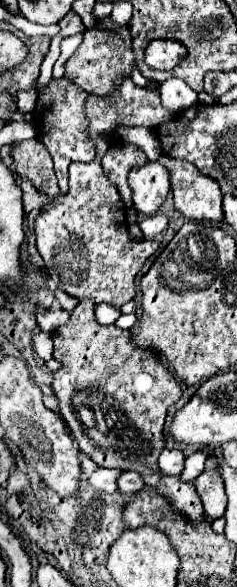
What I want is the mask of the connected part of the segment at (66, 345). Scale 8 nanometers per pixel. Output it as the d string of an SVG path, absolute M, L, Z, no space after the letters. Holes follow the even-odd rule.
M90 300L78 302L78 306L70 312L70 320L68 320L64 326L60 326L60 328L56 328L56 330L52 332L52 340L54 340L54 358L62 364L62 368L54 374L52 390L54 390L56 398L58 398L58 412L60 412L62 418L66 420L68 428L76 434L76 442L78 442L80 450L82 450L84 454L88 454L98 466L104 466L104 468L120 468L120 470L134 470L134 472L138 472L138 474L144 478L144 482L146 482L148 486L152 486L156 492L160 492L164 498L168 498L168 502L172 504L172 510L174 510L174 512L178 512L178 514L182 514L184 518L194 520L194 522L204 520L204 508L202 508L202 502L200 502L200 496L198 496L194 484L186 484L186 482L182 482L178 476L166 476L166 474L162 474L160 468L158 468L158 456L160 456L160 452L162 452L162 448L164 448L164 434L162 434L162 428L164 428L166 410L168 410L172 404L176 404L178 398L180 398L180 394L182 394L182 392L180 392L180 384L178 384L178 380L172 376L172 372L158 360L156 354L146 352L146 350L140 350L140 348L136 348L134 344L130 344L130 336L124 334L124 330L120 330L120 328L116 328L116 326L100 326L100 324L96 322L96 318L94 318L94 304L92 304ZM82 408L90 408L90 410L94 412L94 416L92 416L92 428L86 428L86 426L82 424L82 418L80 418L80 410L82 410Z

